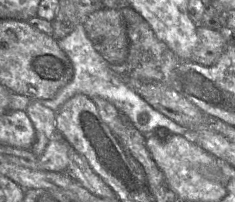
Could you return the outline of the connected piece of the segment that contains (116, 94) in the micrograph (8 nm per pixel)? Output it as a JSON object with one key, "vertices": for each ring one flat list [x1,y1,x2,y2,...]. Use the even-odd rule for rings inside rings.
{"vertices":[[82,25,77,26,67,36,56,40,60,49,69,58,73,67,71,80,58,93,48,100,37,100,44,106,56,111,71,97,84,94,89,98,100,97,112,103,128,123,142,134,152,134,158,128,167,129,172,135,183,135,187,131,178,123,155,110,123,79,122,74,113,69,109,63,97,52,88,38]]}

